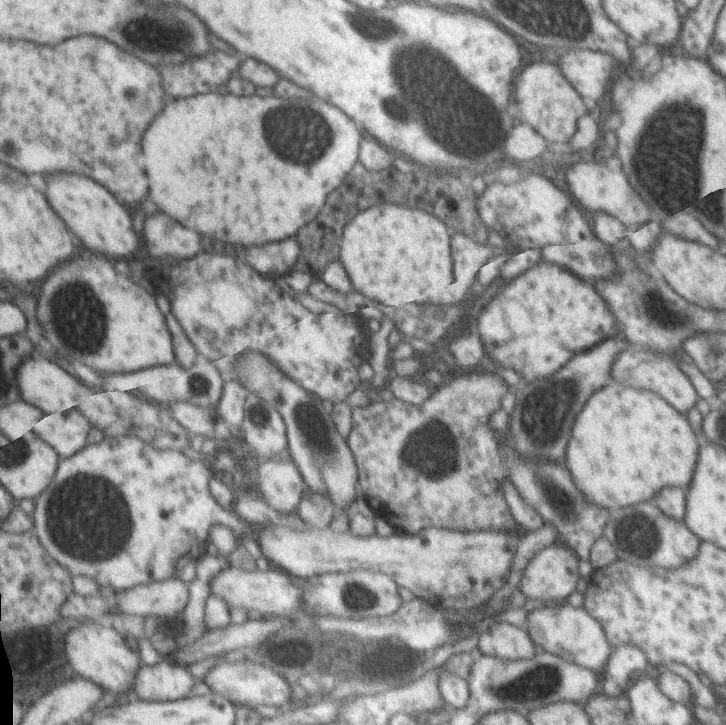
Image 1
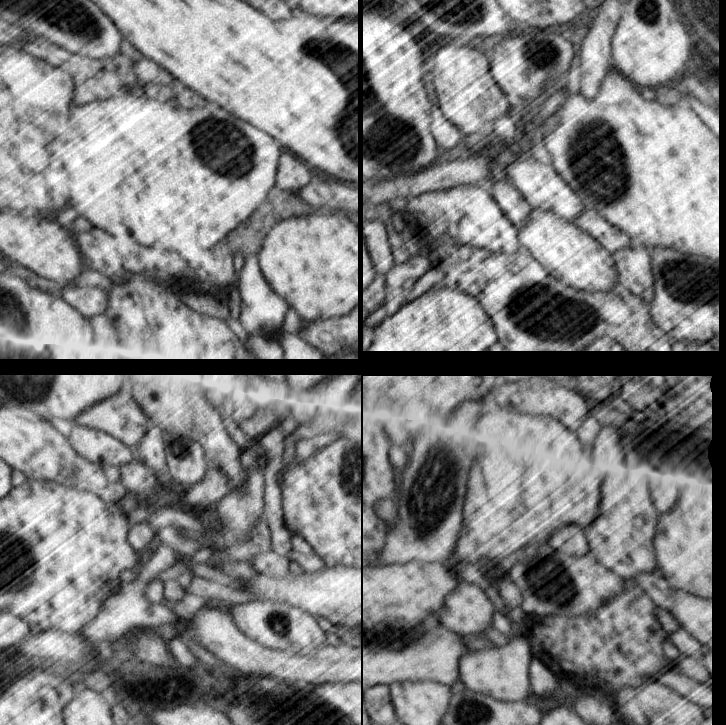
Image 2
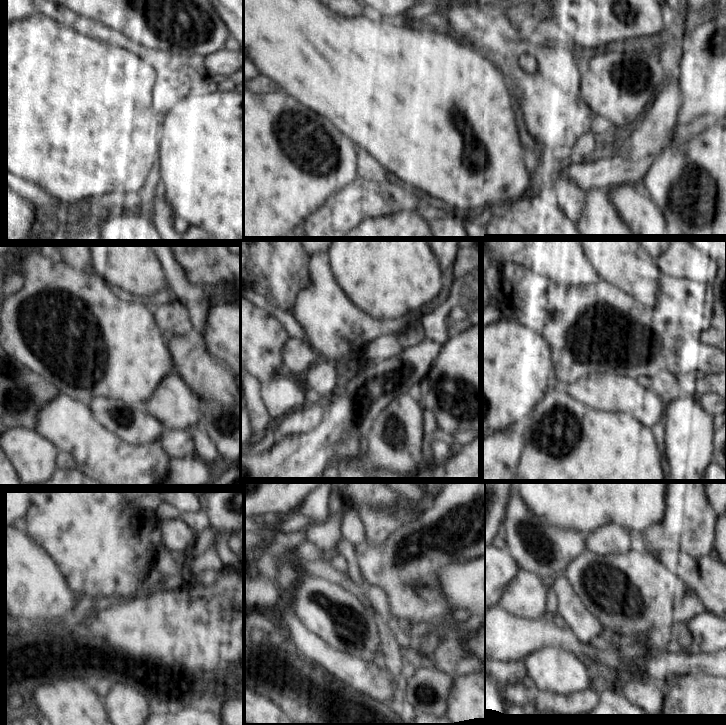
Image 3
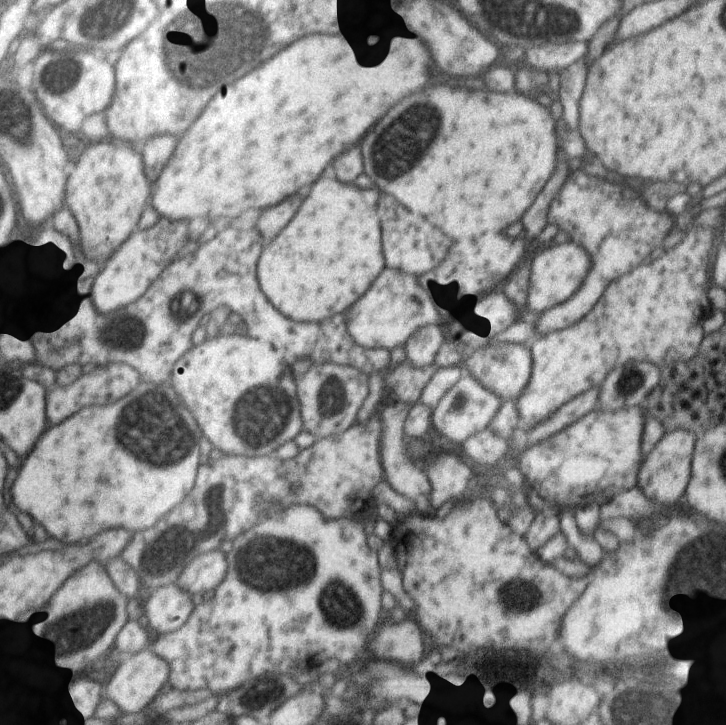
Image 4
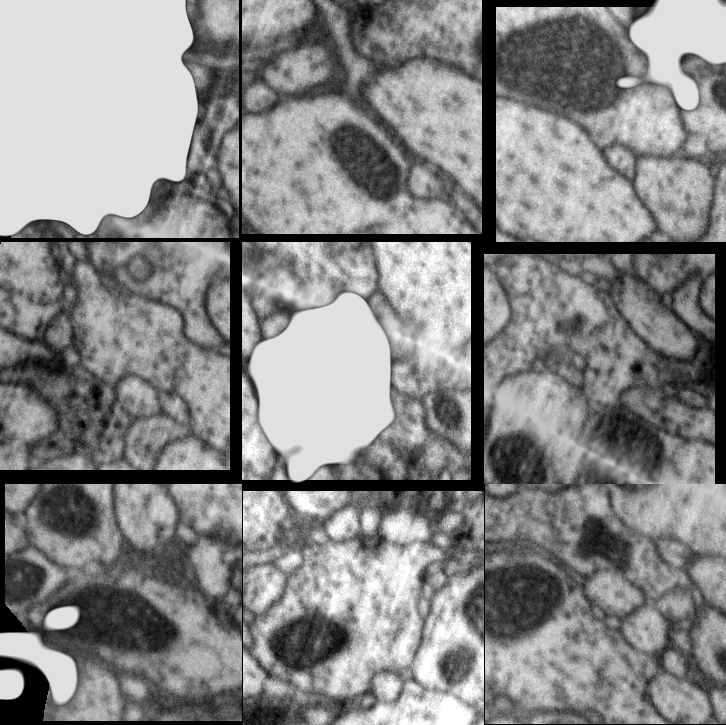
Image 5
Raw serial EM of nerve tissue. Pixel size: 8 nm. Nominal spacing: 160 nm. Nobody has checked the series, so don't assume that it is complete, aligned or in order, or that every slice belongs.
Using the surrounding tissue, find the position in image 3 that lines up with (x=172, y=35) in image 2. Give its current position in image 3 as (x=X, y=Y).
(x=252, y=32)

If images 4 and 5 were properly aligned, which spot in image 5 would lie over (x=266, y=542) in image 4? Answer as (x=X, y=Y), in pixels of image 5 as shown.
(x=530, y=571)

